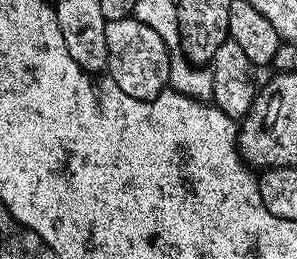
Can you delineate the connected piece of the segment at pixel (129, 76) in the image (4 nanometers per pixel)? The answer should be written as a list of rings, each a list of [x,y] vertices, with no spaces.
[[[129,16],[106,20],[104,32],[107,33],[109,78],[123,93],[141,102],[149,102],[168,88],[171,55],[157,31]]]

